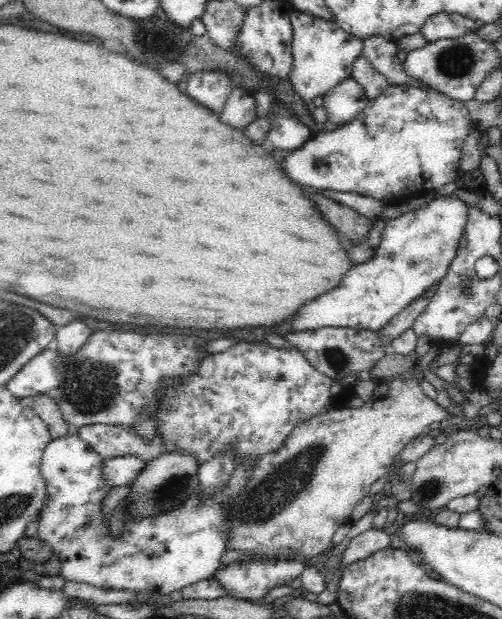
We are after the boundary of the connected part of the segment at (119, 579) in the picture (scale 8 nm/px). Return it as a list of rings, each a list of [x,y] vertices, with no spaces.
[[[67,435],[66,437],[59,437],[55,440],[52,440],[46,447],[43,453],[43,458],[41,462],[42,468],[42,477],[46,480],[47,487],[47,496],[42,506],[41,510],[41,519],[39,520],[39,529],[38,535],[41,540],[44,540],[47,544],[52,546],[52,549],[59,554],[61,560],[61,572],[60,575],[65,578],[65,580],[71,580],[71,582],[85,582],[85,584],[91,584],[91,586],[99,586],[99,588],[117,588],[117,590],[133,590],[133,592],[151,592],[151,594],[171,594],[175,590],[181,590],[185,586],[190,584],[195,584],[200,580],[205,580],[213,578],[214,574],[219,567],[219,559],[221,554],[225,552],[225,538],[227,538],[227,528],[229,528],[229,523],[227,523],[228,512],[224,510],[223,502],[235,494],[239,494],[243,488],[243,484],[247,482],[247,474],[249,474],[249,468],[253,468],[253,463],[249,466],[249,461],[246,463],[239,463],[231,479],[228,480],[228,485],[216,495],[209,497],[202,505],[197,505],[197,496],[196,492],[193,493],[183,504],[180,504],[178,507],[167,514],[161,514],[157,518],[145,518],[145,519],[131,519],[130,521],[125,522],[124,527],[125,531],[121,538],[113,538],[109,535],[109,530],[103,522],[103,518],[100,514],[99,502],[103,500],[107,490],[109,490],[109,485],[105,483],[105,479],[101,477],[101,468],[103,468],[103,460],[97,455],[95,449],[90,447],[84,440],[81,440],[79,435]]]

